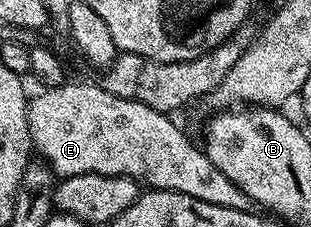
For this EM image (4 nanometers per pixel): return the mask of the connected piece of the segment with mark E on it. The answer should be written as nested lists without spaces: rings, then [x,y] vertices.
[[[63,82],[56,88],[39,91],[39,96],[29,101],[28,126],[30,127],[30,143],[33,151],[38,152],[47,168],[55,177],[65,178],[80,174],[108,174],[109,176],[133,176],[146,180],[151,189],[164,192],[183,192],[192,198],[200,198],[200,202],[212,202],[212,206],[224,206],[232,210],[251,211],[252,201],[232,178],[220,174],[206,157],[205,151],[198,148],[173,124],[171,117],[164,112],[152,110],[152,106],[144,106],[140,102],[132,102],[128,98],[120,98],[112,94],[101,83],[69,84]]]

